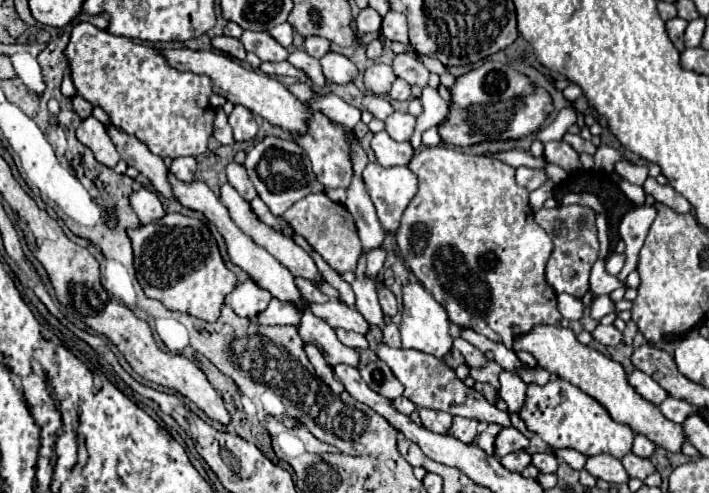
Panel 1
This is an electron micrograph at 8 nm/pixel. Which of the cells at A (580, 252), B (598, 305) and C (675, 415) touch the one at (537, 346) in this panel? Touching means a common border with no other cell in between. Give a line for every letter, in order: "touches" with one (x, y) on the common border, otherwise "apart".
A: apart
B: apart
C: touches (667, 417)

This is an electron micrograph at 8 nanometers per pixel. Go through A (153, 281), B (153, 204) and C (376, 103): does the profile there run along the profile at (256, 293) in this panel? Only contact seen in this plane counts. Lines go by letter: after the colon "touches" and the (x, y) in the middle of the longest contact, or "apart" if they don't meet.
A: touches (229, 293)
B: apart
C: apart

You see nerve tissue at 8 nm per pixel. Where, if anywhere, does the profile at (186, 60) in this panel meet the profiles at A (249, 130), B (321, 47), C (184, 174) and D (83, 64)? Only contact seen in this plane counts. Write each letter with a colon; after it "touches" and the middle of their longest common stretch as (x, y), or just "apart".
A: touches (246, 107)
B: apart
C: apart
D: touches (186, 70)

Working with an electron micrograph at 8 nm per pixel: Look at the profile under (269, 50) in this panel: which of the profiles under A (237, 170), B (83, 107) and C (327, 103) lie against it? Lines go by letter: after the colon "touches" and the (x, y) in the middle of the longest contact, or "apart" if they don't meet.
A: apart
B: apart
C: apart

